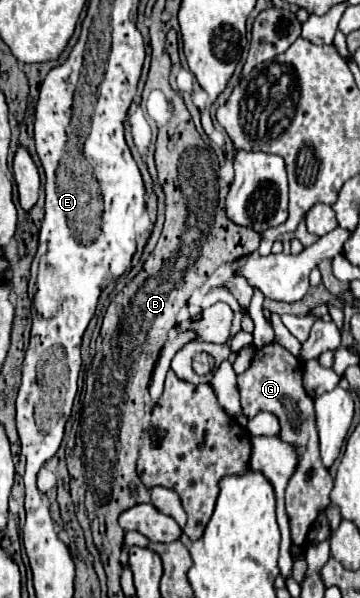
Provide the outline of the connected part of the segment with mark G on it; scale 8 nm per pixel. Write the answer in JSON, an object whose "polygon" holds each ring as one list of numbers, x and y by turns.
{"polygon":[[267,344,255,352,251,366,243,374,237,376,237,384,239,384,243,414,247,418,253,418,261,410,275,414,281,422,279,438,283,438,285,442,293,442,295,448,299,450,299,466,295,474,291,476,291,482,287,484,285,506,287,506,287,516,289,516,289,526,291,526,291,538,293,542,299,542,301,546,305,546,307,532,311,524,315,522,317,512,329,504,333,478,319,458,313,400,305,394,301,376,303,376,303,366,289,350,285,350,279,344]]}

